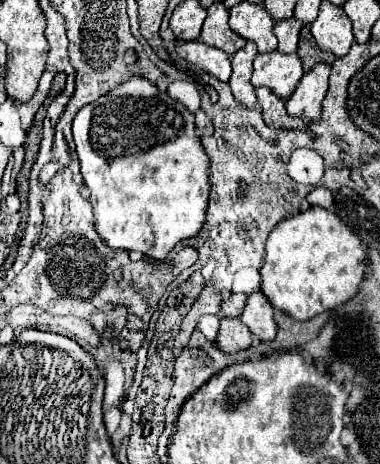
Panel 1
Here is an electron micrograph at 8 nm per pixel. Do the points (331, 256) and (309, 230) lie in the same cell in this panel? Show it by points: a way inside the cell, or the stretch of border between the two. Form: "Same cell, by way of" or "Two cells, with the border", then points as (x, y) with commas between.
Same cell, by way of (324, 239)

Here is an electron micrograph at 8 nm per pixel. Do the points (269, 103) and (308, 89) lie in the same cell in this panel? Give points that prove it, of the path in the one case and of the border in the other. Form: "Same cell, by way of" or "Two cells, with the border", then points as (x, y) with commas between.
Two cells, with the border (285, 102), (288, 115), (300, 119), (305, 119), (307, 122)

